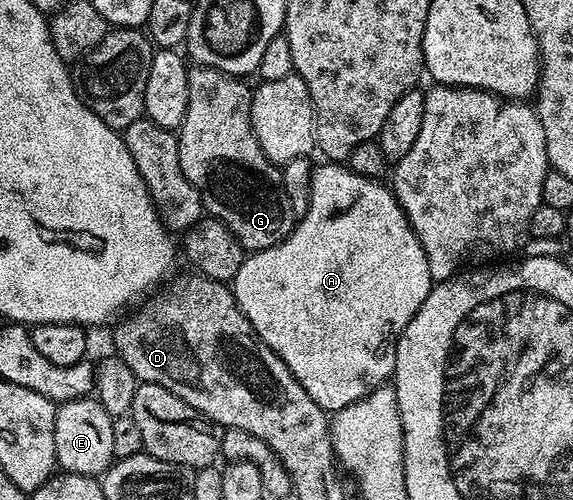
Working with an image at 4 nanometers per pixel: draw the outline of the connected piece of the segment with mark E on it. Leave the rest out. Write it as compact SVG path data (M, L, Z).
M91 395L59 405L54 418L54 450L57 465L79 476L103 477L114 463L113 416Z

